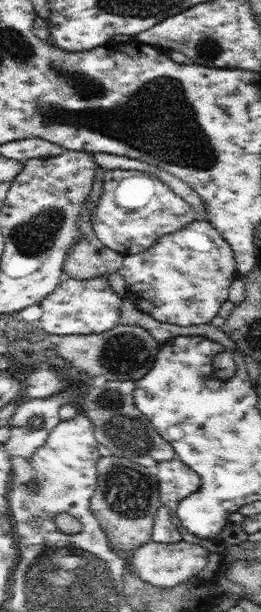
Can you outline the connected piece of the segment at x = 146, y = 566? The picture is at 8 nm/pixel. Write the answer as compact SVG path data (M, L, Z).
M151 539L134 551L130 567L145 583L156 588L172 589L187 584L191 579L195 580L197 573L207 565L209 553L206 547L184 540L177 543L159 543Z

